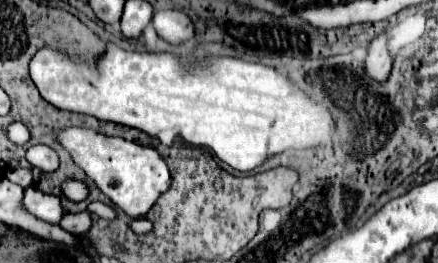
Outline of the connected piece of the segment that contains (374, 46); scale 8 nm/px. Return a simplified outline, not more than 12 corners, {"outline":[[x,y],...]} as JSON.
{"outline":[[379,35],[367,49],[365,73],[379,83],[389,77],[393,59],[387,37]]}

